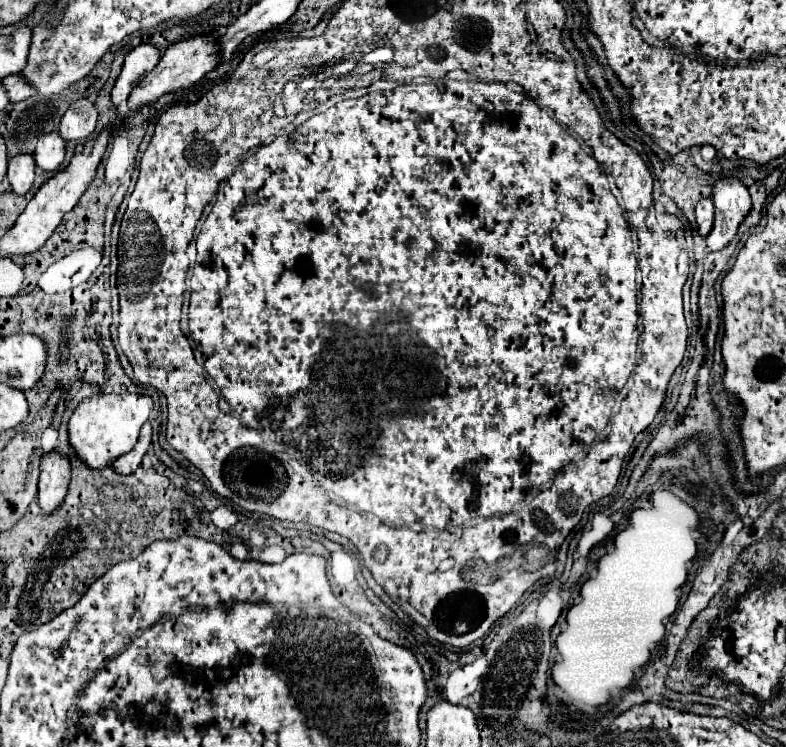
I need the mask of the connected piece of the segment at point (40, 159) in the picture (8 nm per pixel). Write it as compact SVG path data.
M57 132L51 134L43 134L37 142L35 148L35 164L43 170L43 172L53 172L61 166L63 158L65 158L65 142Z

